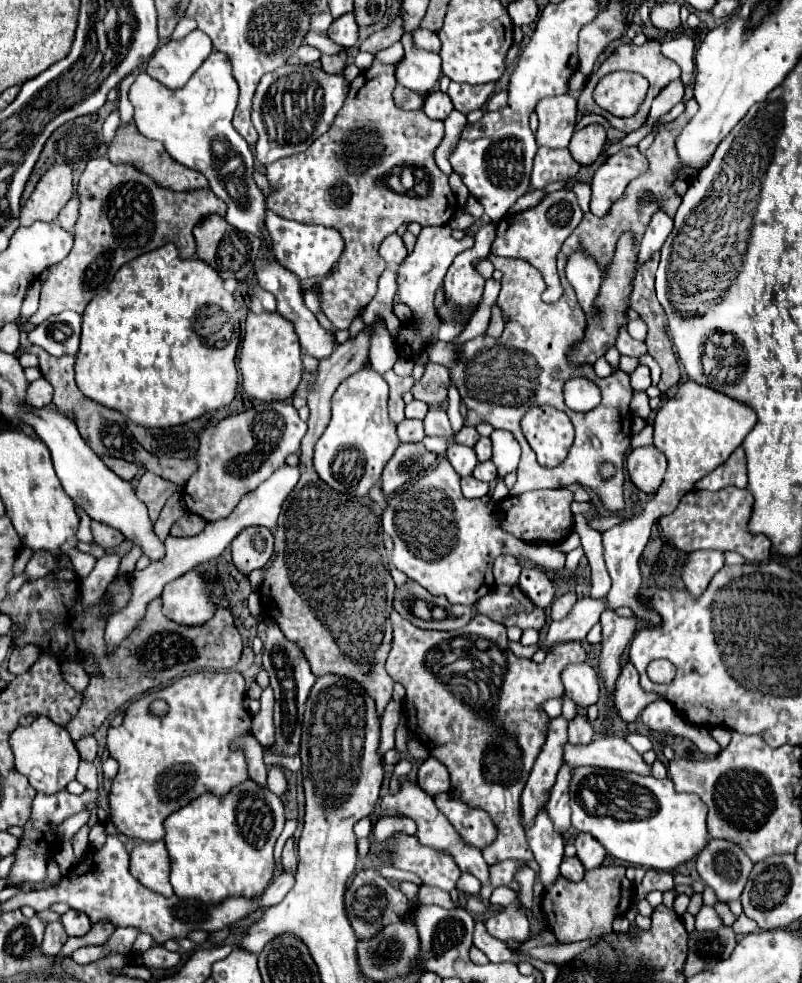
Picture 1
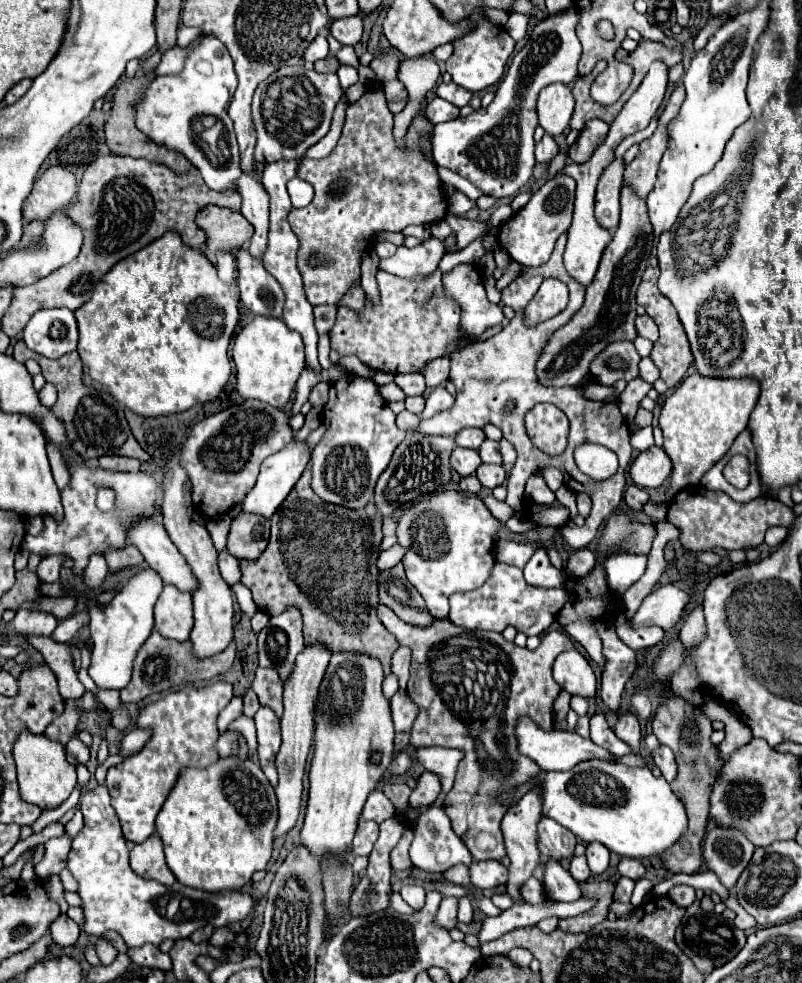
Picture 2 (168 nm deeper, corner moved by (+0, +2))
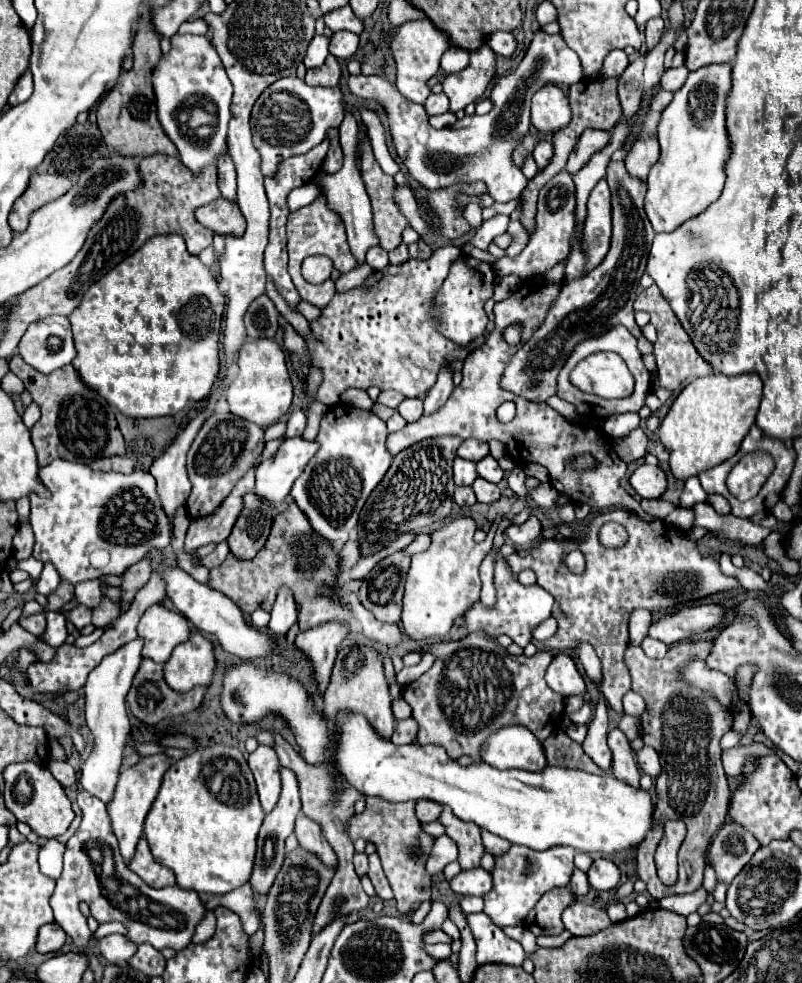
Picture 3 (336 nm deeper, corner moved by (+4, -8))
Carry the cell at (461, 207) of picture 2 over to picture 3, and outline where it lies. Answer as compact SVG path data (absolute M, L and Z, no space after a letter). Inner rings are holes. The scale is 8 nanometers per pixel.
M477 202L467 204L467 206L463 208L463 212L465 212L465 216L463 216L463 218L465 218L473 228L479 228L479 226L481 226L483 218L481 218L481 206L479 206Z

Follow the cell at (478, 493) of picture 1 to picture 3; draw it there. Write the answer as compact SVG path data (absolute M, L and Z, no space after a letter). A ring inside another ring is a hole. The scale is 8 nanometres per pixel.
M459 486L459 488L455 488L455 502L459 504L459 506L471 506L471 504L475 504L477 500L475 500L475 492L473 492L473 488L469 486Z

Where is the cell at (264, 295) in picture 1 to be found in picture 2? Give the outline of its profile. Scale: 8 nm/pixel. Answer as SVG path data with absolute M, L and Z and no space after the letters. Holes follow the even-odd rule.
M249 242L239 246L233 256L237 260L237 282L243 306L259 316L281 318L283 290L263 264L249 254Z

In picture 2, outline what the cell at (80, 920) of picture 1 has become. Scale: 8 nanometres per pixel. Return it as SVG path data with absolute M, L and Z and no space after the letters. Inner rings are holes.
M59 914L49 928L51 940L59 946L73 946L79 938L79 924L73 922L67 914Z

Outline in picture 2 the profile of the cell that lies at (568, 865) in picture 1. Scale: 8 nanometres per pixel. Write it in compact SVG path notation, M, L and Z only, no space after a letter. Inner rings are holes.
M573 856L573 858L571 858L569 872L571 872L571 876L573 876L577 882L585 882L585 880L591 876L591 870L589 870L589 866L587 866L585 856Z

